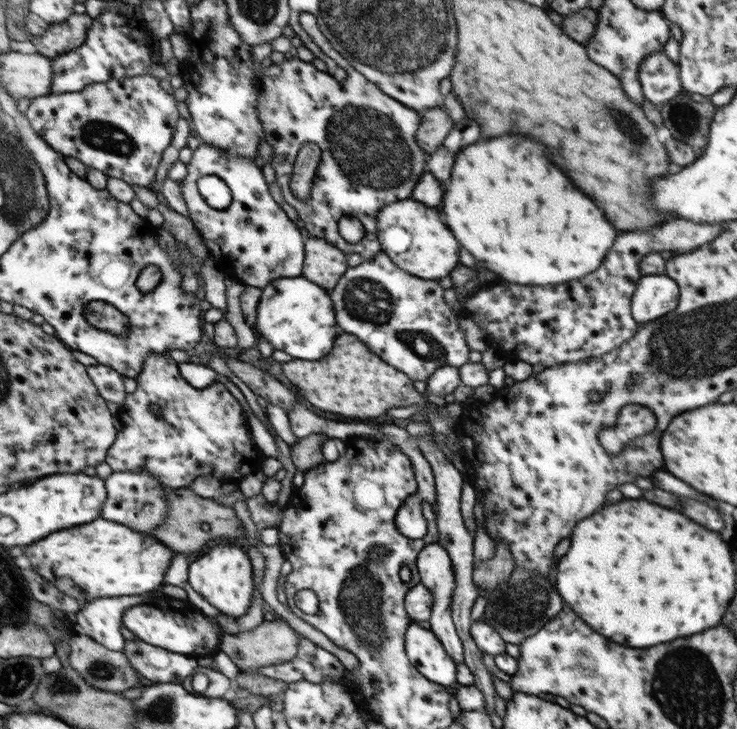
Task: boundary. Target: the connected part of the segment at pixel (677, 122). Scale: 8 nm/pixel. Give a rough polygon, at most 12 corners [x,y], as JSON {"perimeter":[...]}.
{"perimeter":[[682,89],[660,107],[671,136],[700,156],[716,107]]}

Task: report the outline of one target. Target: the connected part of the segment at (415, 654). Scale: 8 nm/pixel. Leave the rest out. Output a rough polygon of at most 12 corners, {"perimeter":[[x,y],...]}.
{"perimeter":[[408,625],[405,651],[434,683],[452,690],[457,664],[438,637]]}

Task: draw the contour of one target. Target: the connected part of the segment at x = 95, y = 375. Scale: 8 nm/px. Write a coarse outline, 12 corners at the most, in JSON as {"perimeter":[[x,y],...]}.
{"perimeter":[[102,364],[90,365],[104,400],[117,409],[126,398],[120,372]]}

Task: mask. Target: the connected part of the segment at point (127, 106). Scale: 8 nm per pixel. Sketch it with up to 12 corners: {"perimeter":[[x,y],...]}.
{"perimeter":[[150,74],[34,98],[66,158],[143,187],[181,117]]}

